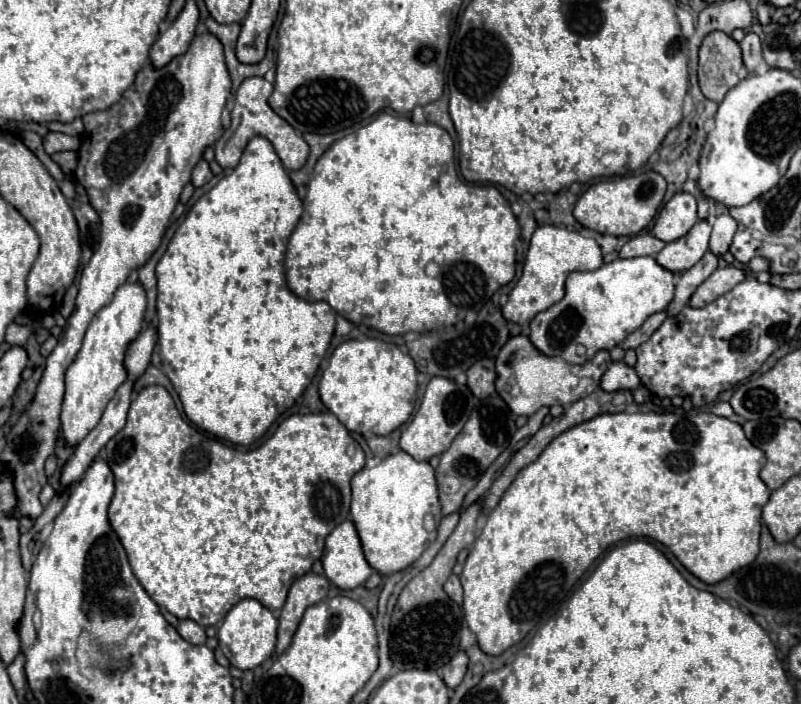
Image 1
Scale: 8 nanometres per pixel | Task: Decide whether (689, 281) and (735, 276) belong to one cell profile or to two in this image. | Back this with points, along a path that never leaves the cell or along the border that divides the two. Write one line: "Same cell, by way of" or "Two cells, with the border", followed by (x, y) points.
Two cells, with the border (689, 304), (697, 287), (718, 268)

